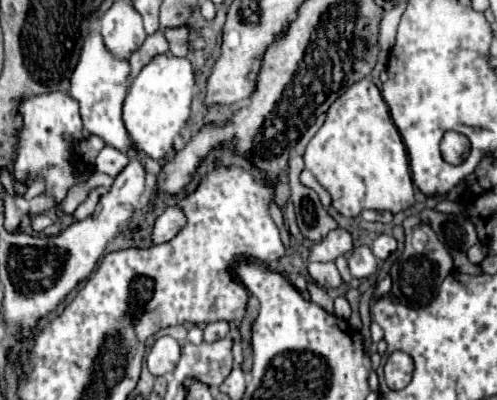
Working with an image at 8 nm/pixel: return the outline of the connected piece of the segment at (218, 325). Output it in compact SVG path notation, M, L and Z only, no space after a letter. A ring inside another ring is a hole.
M211 322L203 328L203 340L205 342L213 342L213 340L221 340L229 334L229 324L227 322Z

